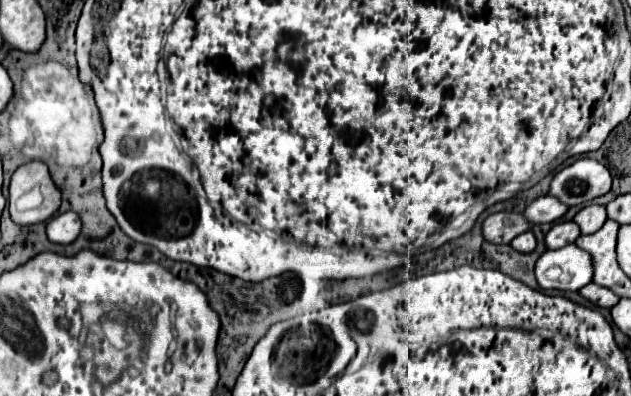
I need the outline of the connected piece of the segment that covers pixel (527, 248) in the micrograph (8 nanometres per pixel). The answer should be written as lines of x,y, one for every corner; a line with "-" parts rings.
526,231
526,233
518,235
510,245
520,253
532,253
536,249
536,239
534,239
532,231

